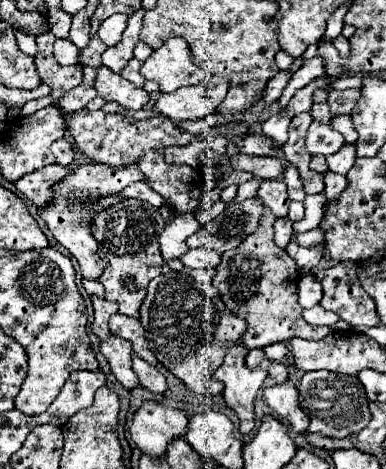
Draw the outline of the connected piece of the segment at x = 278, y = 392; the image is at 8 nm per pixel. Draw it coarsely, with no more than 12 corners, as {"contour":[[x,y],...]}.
{"contour":[[291,382],[263,390],[265,404],[305,432],[309,416],[299,408],[297,388]]}

